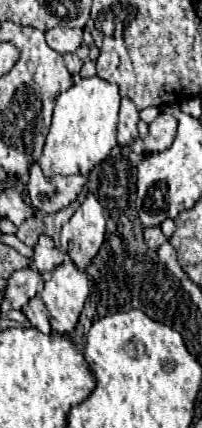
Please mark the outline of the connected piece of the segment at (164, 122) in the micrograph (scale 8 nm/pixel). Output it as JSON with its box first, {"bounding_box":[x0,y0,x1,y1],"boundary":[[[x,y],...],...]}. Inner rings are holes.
{"bounding_box":[145,113,177,153],"boundary":[[[161,113],[151,125],[149,125],[149,135],[145,139],[147,153],[159,153],[171,147],[173,139],[177,133],[177,119],[173,115]]]}

